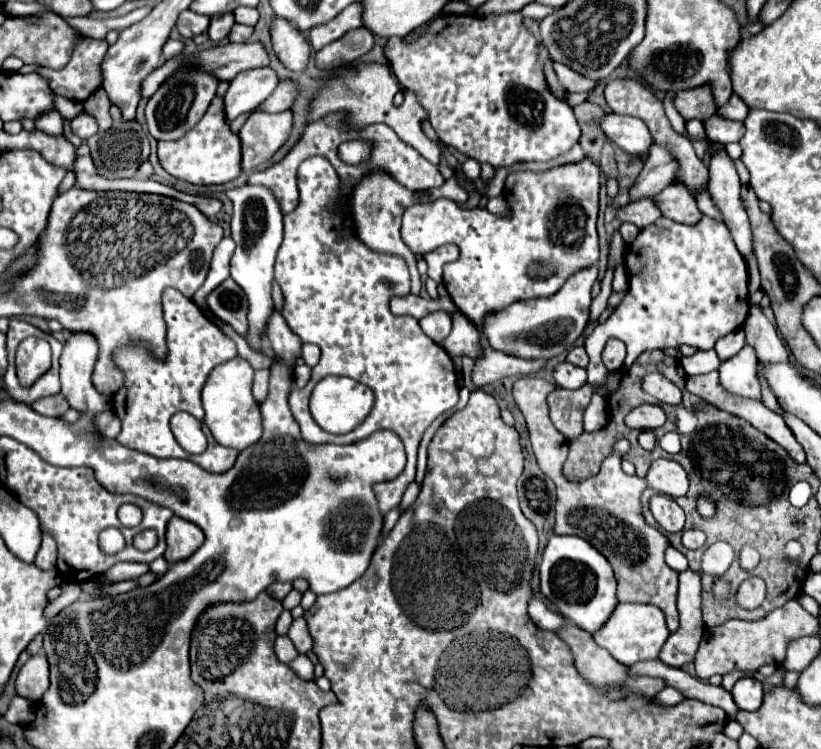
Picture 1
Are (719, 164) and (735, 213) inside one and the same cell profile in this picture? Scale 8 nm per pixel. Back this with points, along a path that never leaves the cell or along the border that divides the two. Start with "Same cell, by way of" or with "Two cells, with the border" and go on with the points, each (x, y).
Same cell, by way of (730, 188)

